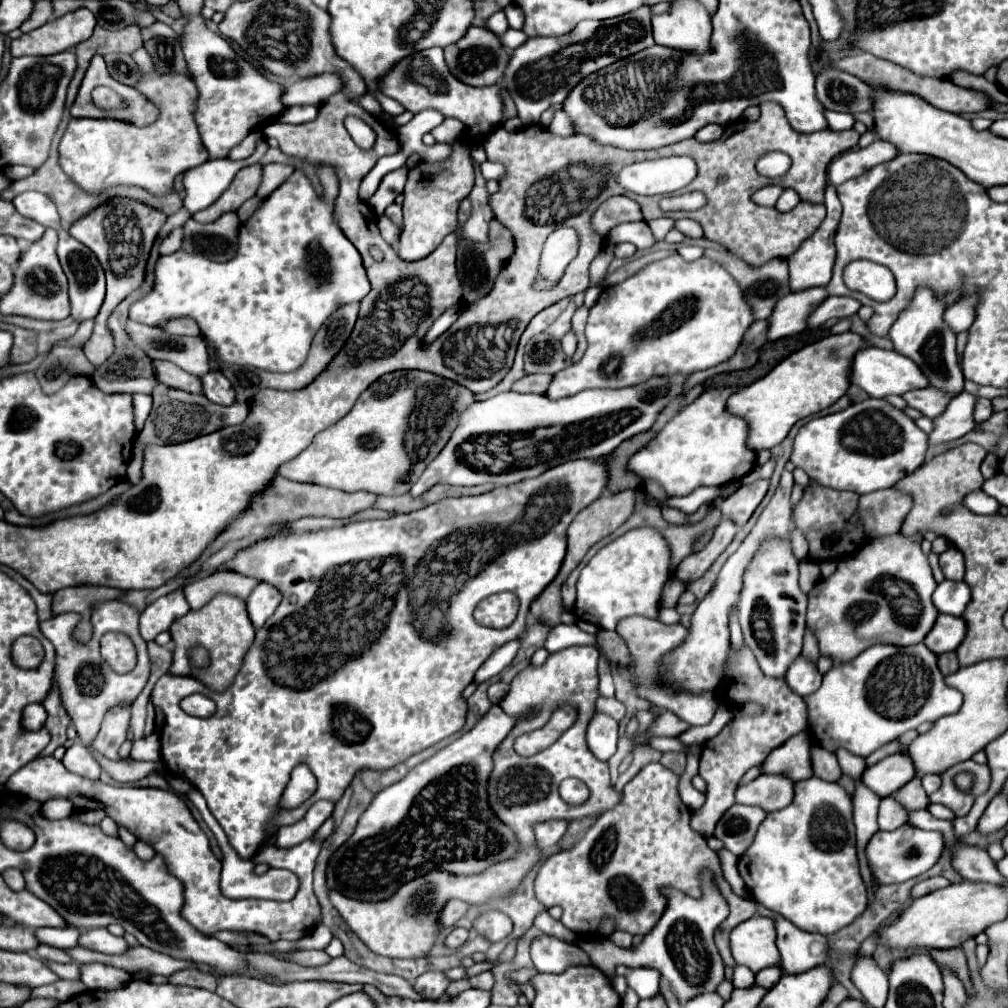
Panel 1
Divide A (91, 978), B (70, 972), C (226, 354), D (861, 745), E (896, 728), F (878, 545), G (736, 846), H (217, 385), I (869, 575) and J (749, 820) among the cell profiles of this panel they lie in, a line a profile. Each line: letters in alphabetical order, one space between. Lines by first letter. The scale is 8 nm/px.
A
B
C
D E
F I
G J
H

